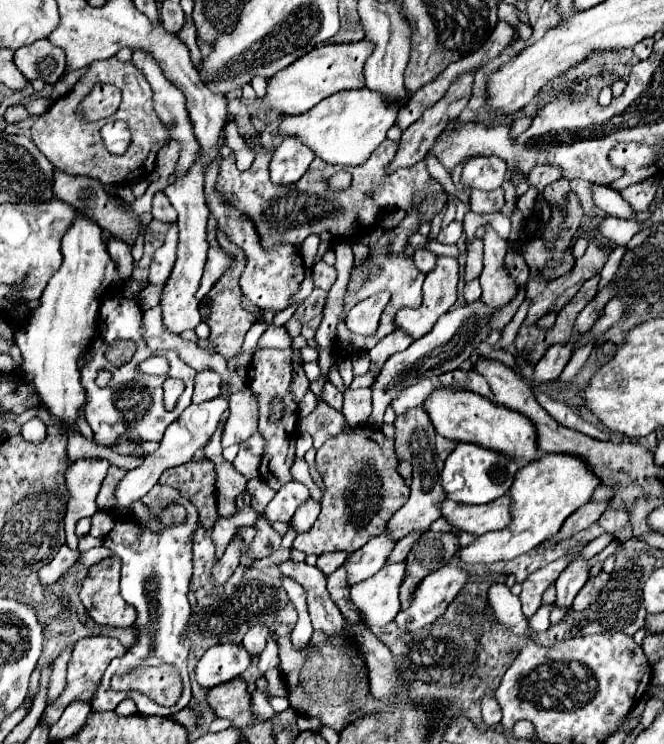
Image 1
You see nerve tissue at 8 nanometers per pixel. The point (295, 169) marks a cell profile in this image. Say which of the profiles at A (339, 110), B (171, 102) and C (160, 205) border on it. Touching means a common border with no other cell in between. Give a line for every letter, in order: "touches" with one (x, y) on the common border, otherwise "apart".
A: touches (302, 142)
B: apart
C: apart

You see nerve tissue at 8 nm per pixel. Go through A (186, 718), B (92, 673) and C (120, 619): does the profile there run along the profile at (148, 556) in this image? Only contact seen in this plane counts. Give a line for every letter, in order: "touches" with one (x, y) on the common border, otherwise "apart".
A: touches (177, 712)
B: touches (95, 690)
C: touches (120, 590)

